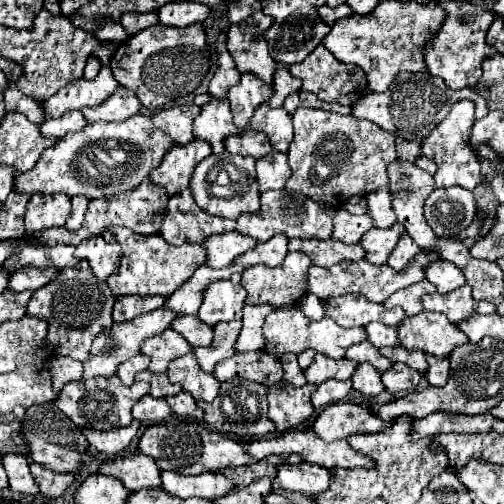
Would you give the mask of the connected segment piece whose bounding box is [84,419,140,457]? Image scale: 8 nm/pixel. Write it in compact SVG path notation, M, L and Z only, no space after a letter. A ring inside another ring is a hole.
M134 419L128 427L120 427L120 429L112 429L112 431L86 431L86 439L88 443L102 455L114 457L126 451L126 447L130 445L132 437L136 435L140 423Z

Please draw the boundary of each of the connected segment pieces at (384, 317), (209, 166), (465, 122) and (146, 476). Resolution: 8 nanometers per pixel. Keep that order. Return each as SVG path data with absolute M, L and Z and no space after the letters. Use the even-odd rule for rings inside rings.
M340 295L332 297L324 303L324 315L334 319L340 327L364 327L372 321L380 321L384 325L398 325L406 313L400 307L384 309L378 303L370 303L362 295Z
M228 151L210 155L196 167L188 189L192 191L194 201L200 209L210 215L236 219L240 213L256 213L260 209L260 191L256 185L256 159L244 155L232 155Z
M464 99L452 107L452 113L448 113L448 117L440 125L436 125L436 129L428 137L422 139L422 153L438 165L438 171L434 175L436 187L460 185L472 191L480 183L480 163L476 161L472 147L468 145L468 133L472 133L472 125L474 125L474 101Z
M134 453L130 457L114 457L108 459L106 463L100 465L100 473L116 477L124 483L126 489L130 491L140 491L140 489L158 489L162 485L160 481L160 467L156 461L148 455Z

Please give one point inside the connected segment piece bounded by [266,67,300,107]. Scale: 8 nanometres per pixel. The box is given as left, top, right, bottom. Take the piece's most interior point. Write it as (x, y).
(282, 82)

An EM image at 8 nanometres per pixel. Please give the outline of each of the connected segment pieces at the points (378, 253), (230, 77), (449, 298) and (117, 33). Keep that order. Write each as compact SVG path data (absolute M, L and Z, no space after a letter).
M400 223L388 229L370 229L368 233L364 233L360 239L360 245L366 251L364 259L372 265L384 265L402 233L404 233L404 227Z
M220 31L218 39L216 39L216 51L218 51L218 67L216 67L216 73L214 73L214 79L210 81L210 93L218 99L224 99L226 97L226 91L228 87L232 87L238 79L240 79L240 71L236 69L234 61L232 61L232 55L226 47L226 33Z
M462 285L460 289L454 289L452 293L430 293L422 297L422 305L426 311L438 311L444 313L454 325L468 319L474 313L474 299L472 299L472 287Z
M108 21L108 25L102 25L100 27L100 33L96 35L100 41L104 41L104 39L110 39L110 41L124 41L126 37L128 37L128 33L126 33L126 29L120 25L120 23L116 23L116 21Z

